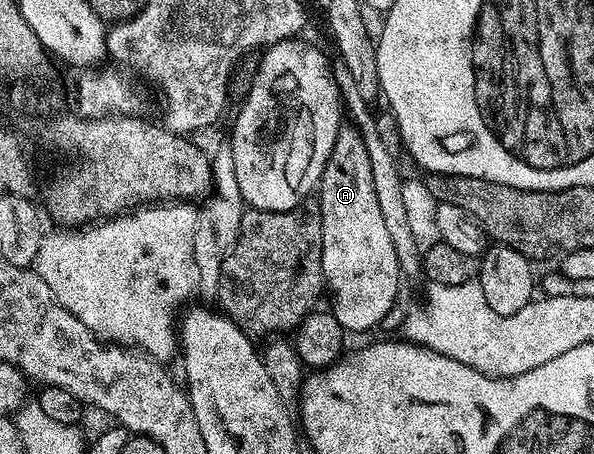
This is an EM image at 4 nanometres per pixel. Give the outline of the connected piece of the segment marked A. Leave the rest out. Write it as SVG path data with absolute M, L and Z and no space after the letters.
M350 123L338 128L336 144L318 186L319 193L321 267L325 286L335 295L334 316L345 332L368 331L393 309L402 274L380 213L366 145L357 128Z

